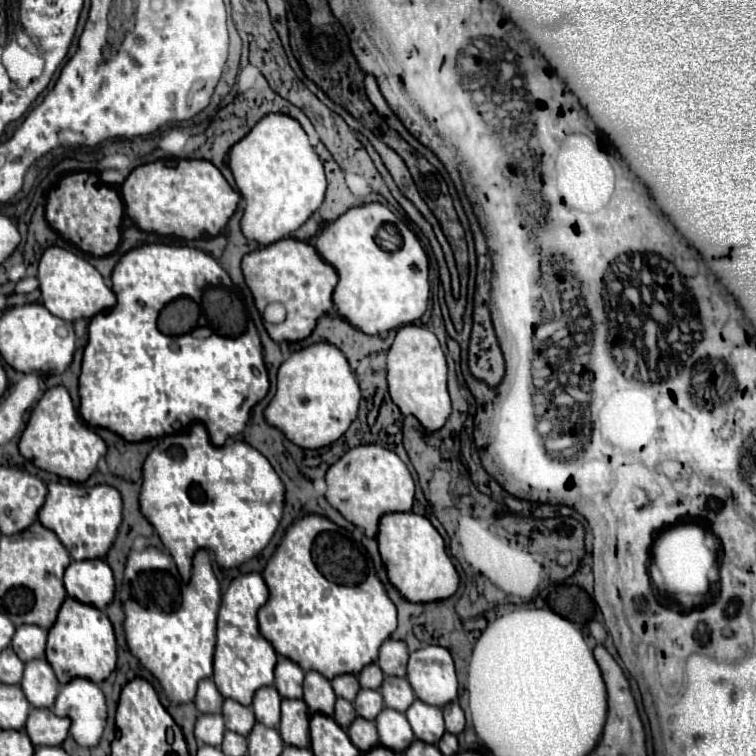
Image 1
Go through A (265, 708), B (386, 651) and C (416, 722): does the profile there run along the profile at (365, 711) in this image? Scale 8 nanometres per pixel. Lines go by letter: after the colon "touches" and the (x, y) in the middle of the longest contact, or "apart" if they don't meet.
A: apart
B: apart
C: apart

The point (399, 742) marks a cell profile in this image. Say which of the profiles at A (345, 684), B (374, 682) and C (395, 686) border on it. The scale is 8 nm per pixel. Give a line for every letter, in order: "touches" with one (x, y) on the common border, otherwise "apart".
A: apart
B: apart
C: touches (394, 709)

